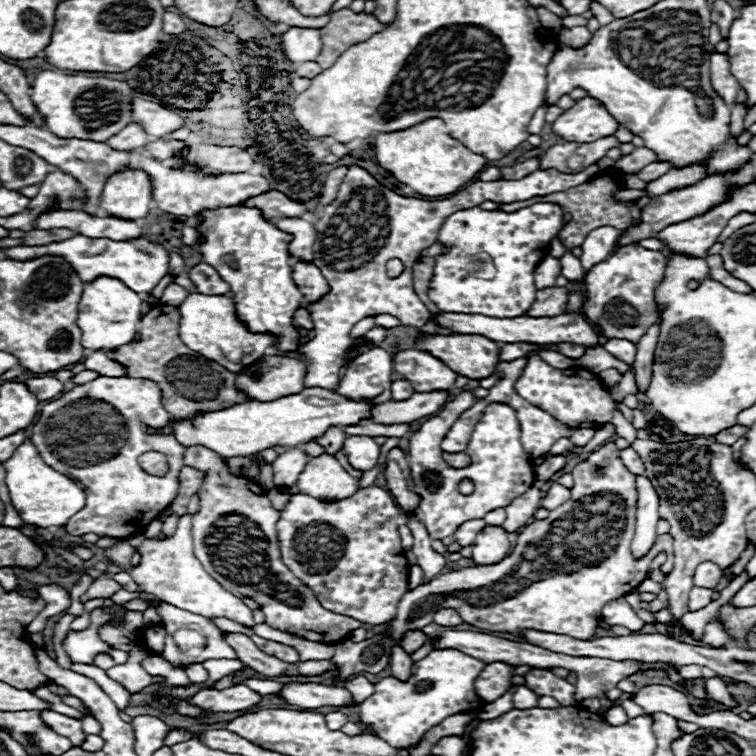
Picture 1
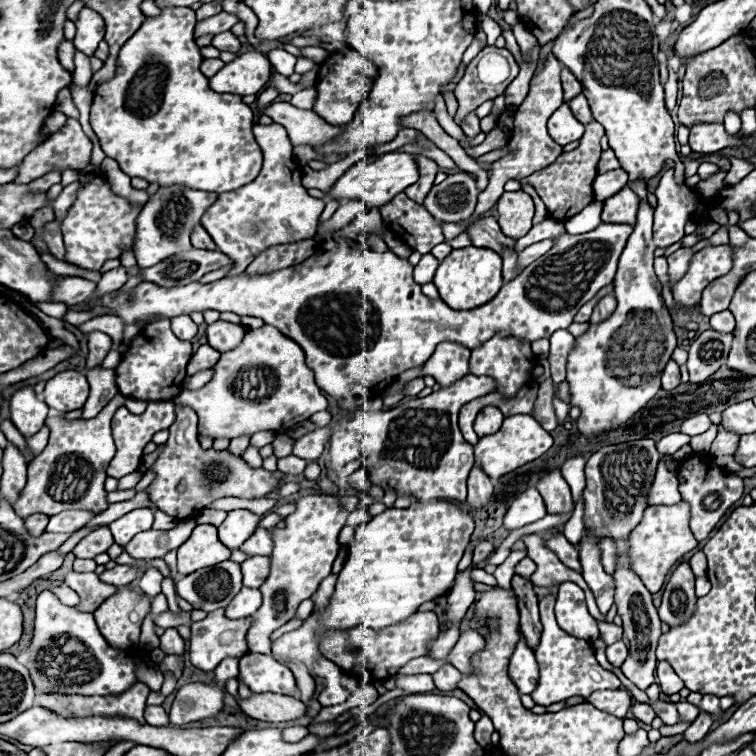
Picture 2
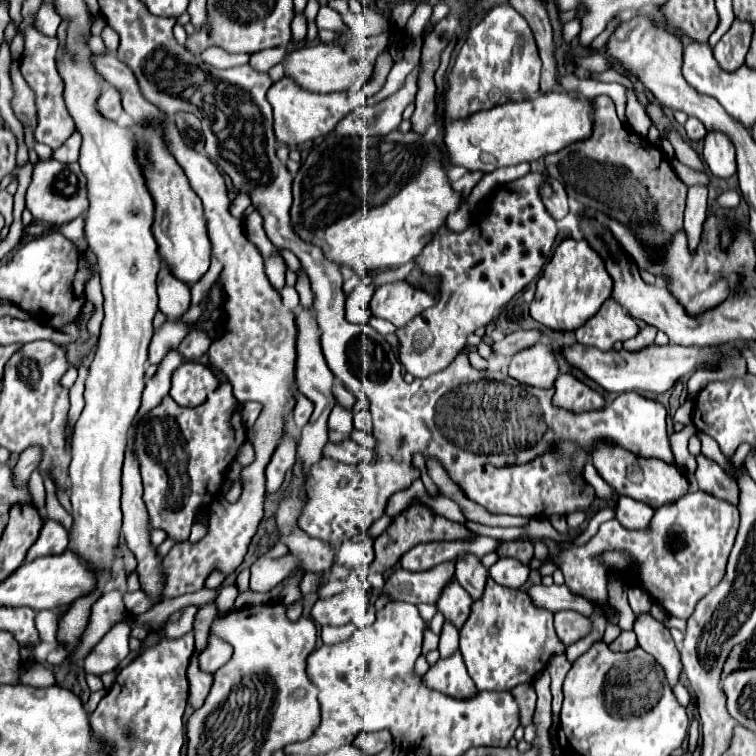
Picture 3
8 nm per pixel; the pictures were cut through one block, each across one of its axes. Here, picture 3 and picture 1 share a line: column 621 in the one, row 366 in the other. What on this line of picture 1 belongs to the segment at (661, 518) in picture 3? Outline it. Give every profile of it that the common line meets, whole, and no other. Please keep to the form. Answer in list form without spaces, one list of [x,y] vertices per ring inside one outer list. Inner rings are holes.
[[[538,354],[530,356],[522,376],[514,382],[514,392],[528,400],[530,404],[546,410],[556,420],[568,424],[570,428],[598,428],[608,424],[614,416],[614,402],[608,396],[598,374],[584,368],[558,370],[548,366]]]

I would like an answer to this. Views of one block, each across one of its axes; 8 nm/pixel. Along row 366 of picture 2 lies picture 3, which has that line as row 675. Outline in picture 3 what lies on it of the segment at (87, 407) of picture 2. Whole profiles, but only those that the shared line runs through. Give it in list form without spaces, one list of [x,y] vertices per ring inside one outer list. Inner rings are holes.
[[[122,620],[114,624],[110,632],[84,658],[86,674],[102,676],[106,672],[114,672],[130,652],[128,638],[130,638],[130,626]]]

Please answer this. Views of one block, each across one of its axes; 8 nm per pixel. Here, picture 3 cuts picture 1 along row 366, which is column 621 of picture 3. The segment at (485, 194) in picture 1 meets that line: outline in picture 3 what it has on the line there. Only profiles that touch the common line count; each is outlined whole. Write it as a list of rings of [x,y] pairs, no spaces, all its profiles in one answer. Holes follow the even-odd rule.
[[[612,298],[604,302],[604,306],[576,330],[576,340],[580,344],[596,346],[600,350],[608,350],[614,342],[624,342],[638,334],[638,324],[634,318]]]

